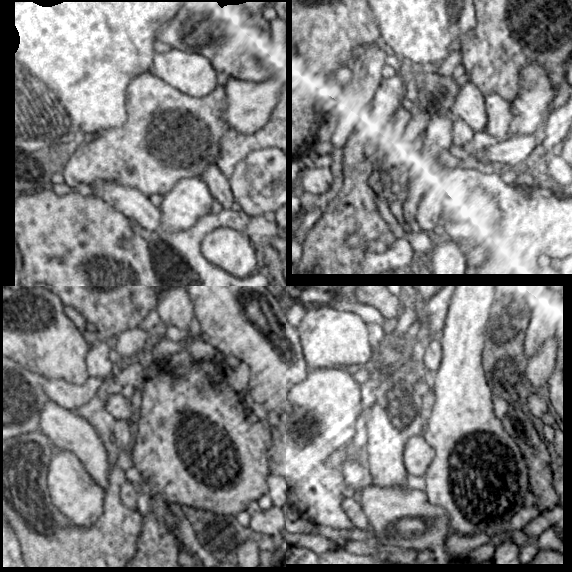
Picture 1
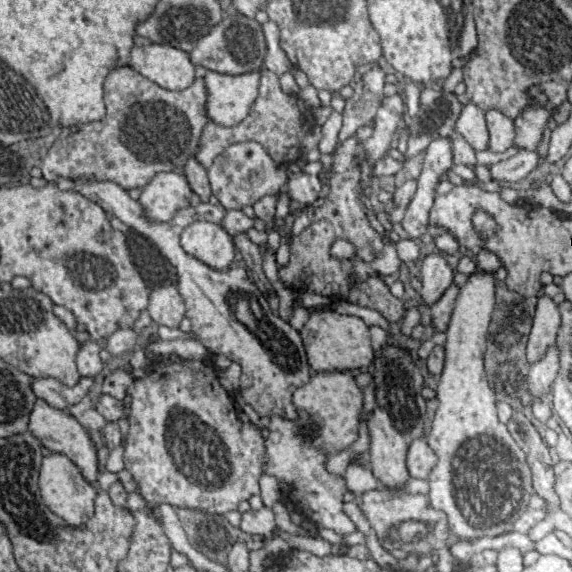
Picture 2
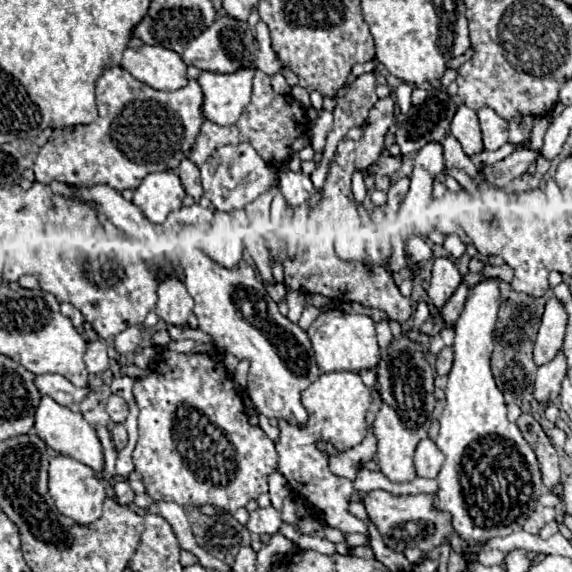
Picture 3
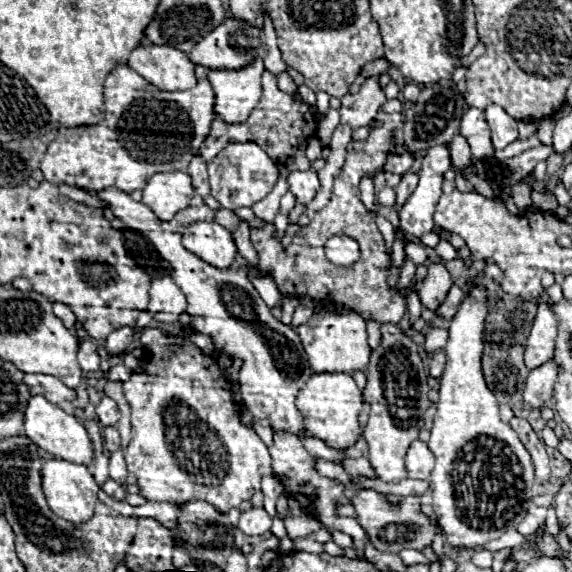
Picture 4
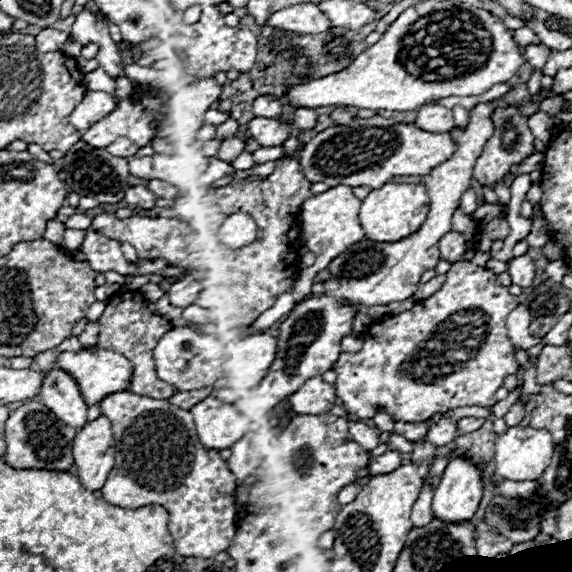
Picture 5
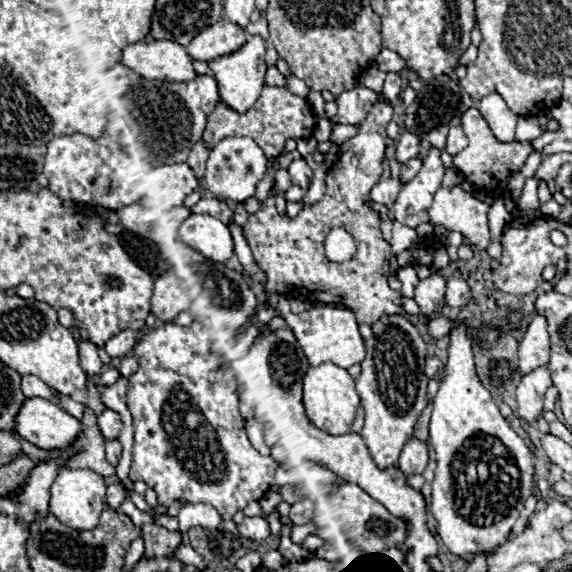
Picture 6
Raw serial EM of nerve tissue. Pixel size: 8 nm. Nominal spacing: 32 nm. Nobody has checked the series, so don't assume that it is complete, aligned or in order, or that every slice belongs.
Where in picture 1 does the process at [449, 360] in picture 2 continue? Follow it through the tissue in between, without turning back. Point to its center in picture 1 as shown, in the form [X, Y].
[478, 473]

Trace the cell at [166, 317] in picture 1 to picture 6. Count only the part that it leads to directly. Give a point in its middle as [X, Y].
[168, 301]

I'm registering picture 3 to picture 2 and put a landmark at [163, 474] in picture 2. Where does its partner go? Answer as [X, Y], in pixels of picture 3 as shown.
[171, 473]

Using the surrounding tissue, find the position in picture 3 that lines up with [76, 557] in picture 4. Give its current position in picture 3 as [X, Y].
[84, 556]

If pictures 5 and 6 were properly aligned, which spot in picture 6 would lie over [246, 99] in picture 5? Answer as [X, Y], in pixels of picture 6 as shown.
[466, 274]

